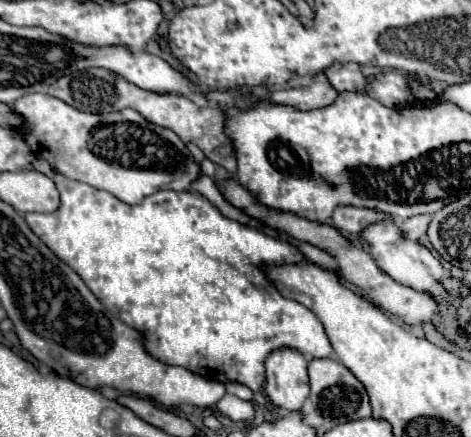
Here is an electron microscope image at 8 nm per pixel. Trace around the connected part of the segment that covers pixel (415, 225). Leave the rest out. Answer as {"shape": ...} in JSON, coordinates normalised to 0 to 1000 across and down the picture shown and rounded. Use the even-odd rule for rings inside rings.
{"shape":[[[883,492],[883,497],[866,497],[862,506],[854,506],[854,533],[866,542],[866,547],[892,547],[909,515],[913,515],[913,492]]]}

